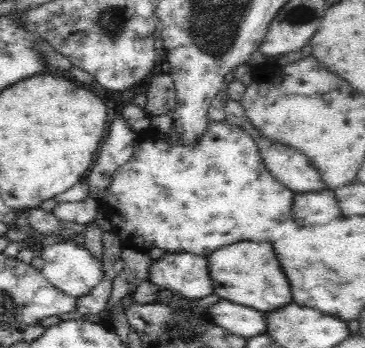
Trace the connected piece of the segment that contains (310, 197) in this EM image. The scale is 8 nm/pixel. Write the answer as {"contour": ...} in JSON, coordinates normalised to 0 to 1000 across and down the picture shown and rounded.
{"contour":[[[836,549],[803,566],[803,624],[825,652],[858,641],[896,641],[912,624],[929,624],[929,595],[912,549]]]}

